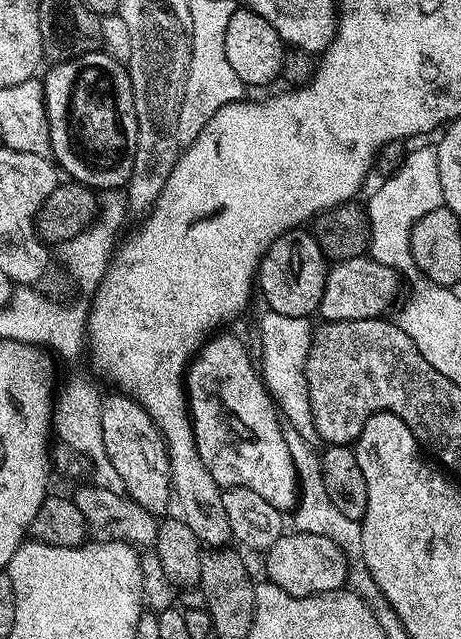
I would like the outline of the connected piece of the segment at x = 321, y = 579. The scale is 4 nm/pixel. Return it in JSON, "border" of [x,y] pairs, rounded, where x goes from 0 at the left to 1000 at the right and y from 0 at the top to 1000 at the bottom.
{"border":[[[666,831],[614,834],[575,864],[577,900],[584,911],[599,914],[616,928],[636,931],[692,931],[714,925],[738,925],[751,919],[751,898],[759,881],[751,867],[733,858],[729,847],[711,847],[701,837]]]}

